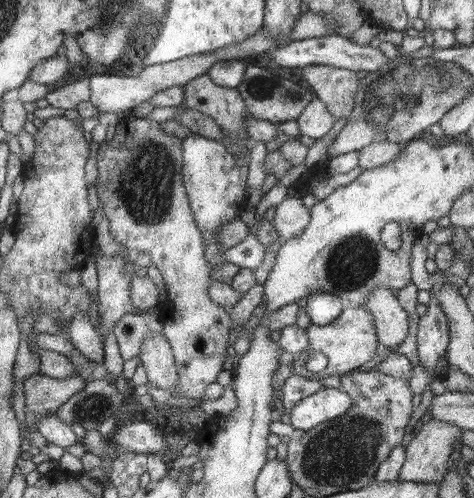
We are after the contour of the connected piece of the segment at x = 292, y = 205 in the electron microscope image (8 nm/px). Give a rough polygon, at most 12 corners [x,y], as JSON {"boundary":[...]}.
{"boundary":[[300,197],[276,206],[273,226],[283,241],[299,237],[311,223]]}

